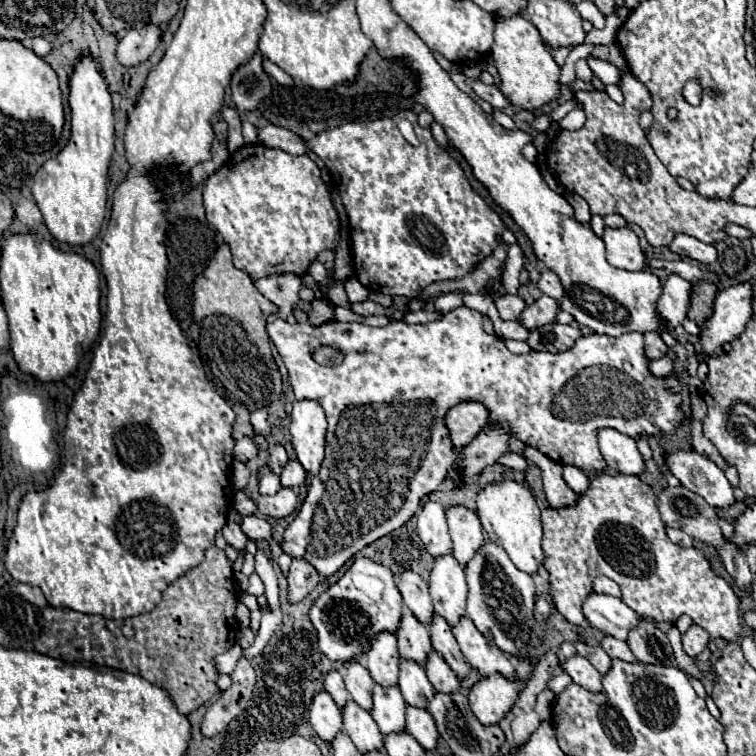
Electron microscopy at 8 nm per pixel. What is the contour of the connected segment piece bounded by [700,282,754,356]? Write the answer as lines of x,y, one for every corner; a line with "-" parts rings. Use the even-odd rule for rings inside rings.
742,282
718,292
714,302
714,314
704,324
700,334
706,356
716,354
724,342
736,340
740,336
746,322
752,318
752,294
752,282

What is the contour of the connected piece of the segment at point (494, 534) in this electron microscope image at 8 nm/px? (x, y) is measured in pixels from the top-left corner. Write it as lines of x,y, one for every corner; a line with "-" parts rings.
506,480
498,484
488,484
478,494
476,502
478,502
478,518
488,538
506,550
506,554
510,556
510,560
516,564
518,570
530,576
536,574
538,568
544,564
542,522
540,522
540,508
530,490
524,484

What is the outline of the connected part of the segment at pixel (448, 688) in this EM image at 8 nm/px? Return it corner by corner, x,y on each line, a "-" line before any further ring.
432,652
428,656
428,662
426,662
426,674
428,674
428,680
432,682
432,686
436,688
436,692
444,692
444,694
452,694
460,688
460,680
456,678
456,674
448,668
448,664
444,664
444,660

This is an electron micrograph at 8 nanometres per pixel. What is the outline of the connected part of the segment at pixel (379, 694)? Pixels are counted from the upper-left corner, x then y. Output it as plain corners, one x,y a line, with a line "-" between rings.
376,684
372,718
378,724
380,732
382,734
404,732
404,714
406,714
406,702
404,702
398,686
384,688
384,686

